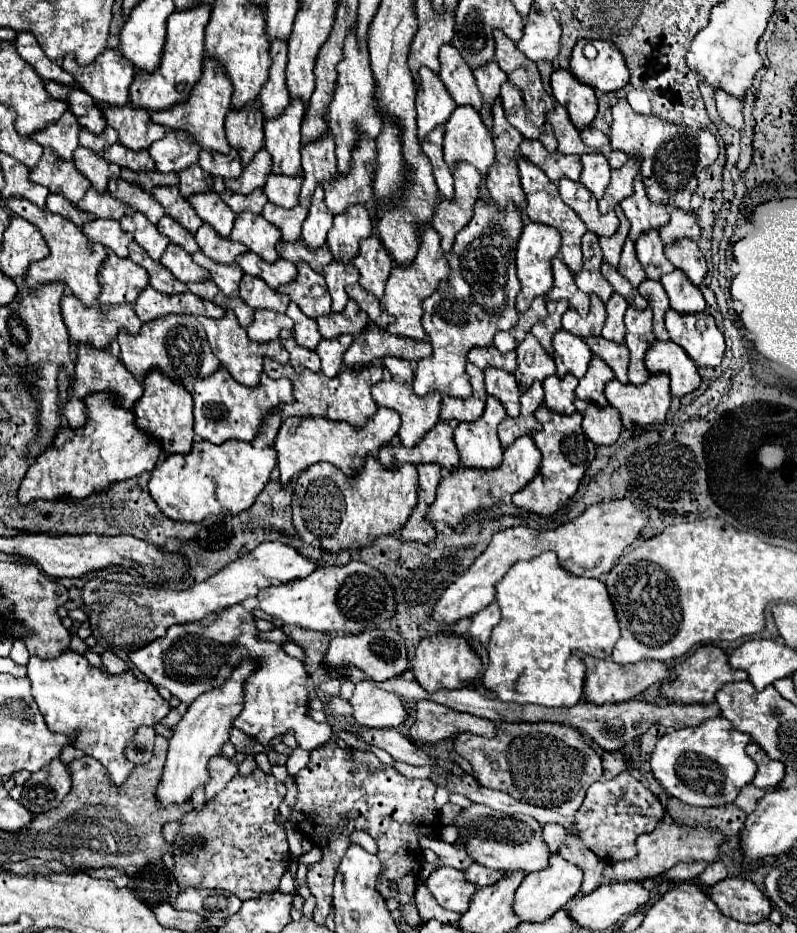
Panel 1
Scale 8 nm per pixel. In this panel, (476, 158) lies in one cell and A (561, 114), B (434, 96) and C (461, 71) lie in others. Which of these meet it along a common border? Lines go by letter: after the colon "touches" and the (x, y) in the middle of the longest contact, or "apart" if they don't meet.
A: apart
B: touches (450, 115)
C: touches (470, 105)

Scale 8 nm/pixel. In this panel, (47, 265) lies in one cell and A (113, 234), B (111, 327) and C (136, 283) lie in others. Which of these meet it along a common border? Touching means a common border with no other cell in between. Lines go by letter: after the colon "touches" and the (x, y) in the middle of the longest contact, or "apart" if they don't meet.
A: touches (93, 241)
B: touches (80, 300)
C: touches (97, 277)

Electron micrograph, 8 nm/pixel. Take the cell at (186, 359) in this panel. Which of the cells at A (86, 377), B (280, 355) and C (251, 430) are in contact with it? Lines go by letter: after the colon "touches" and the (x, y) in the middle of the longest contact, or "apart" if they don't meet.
A: touches (129, 372)
B: touches (208, 341)
C: touches (203, 377)

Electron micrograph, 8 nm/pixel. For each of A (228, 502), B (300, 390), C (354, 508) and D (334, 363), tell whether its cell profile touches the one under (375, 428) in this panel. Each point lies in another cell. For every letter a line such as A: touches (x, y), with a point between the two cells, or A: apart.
A: touches (275, 441)
B: touches (333, 420)
C: touches (338, 468)
D: apart

